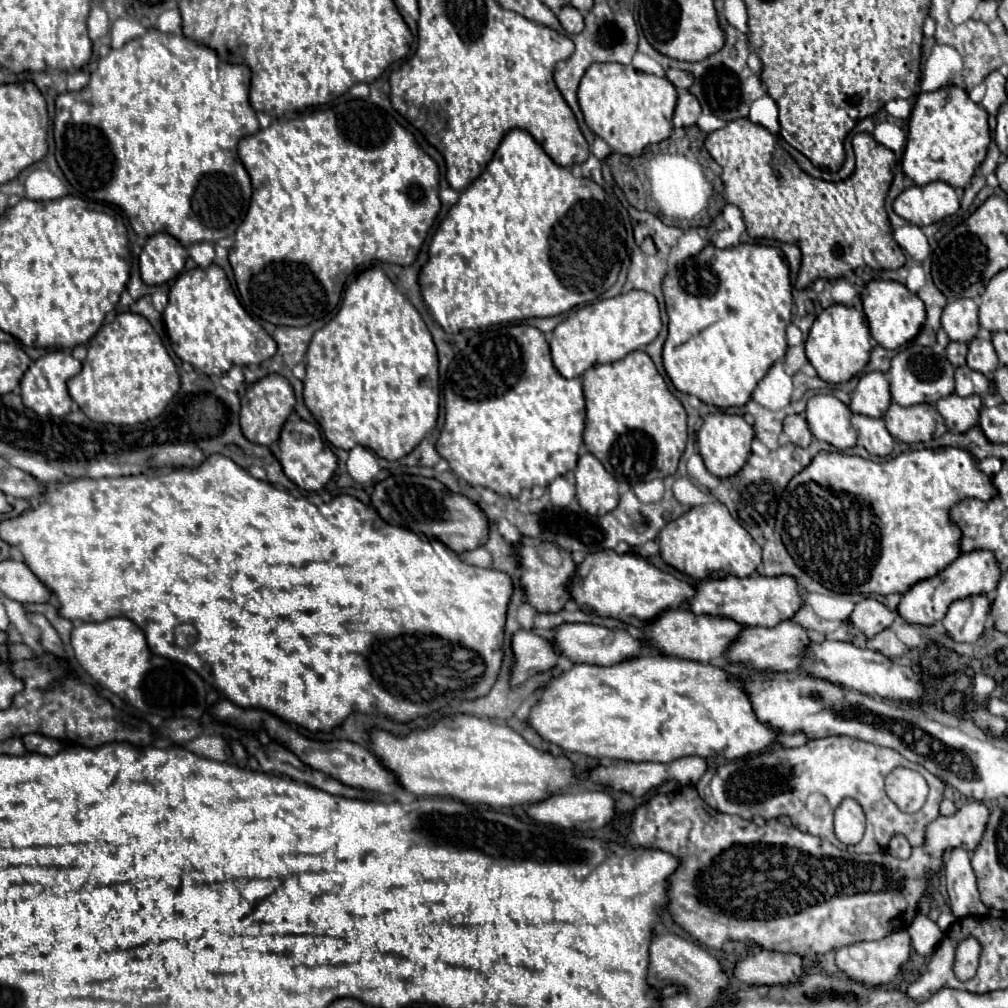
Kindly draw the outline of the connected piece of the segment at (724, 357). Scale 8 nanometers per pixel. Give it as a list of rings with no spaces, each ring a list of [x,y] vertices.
[[[708,244],[664,276],[662,292],[668,312],[668,338],[664,342],[662,360],[674,388],[694,394],[718,408],[744,406],[768,368],[784,356],[788,348],[786,326],[792,318],[792,294],[784,254],[774,246],[760,244],[738,244],[724,250]]]

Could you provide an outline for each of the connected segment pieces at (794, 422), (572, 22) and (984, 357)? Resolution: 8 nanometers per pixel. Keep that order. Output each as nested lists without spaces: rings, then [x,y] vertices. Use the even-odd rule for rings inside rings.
[[[792,414],[792,416],[786,416],[784,418],[784,432],[788,434],[790,442],[796,444],[796,446],[808,446],[810,440],[812,440],[812,434],[808,430],[808,424],[802,416],[798,414]]]
[[[564,6],[564,8],[558,12],[556,18],[560,20],[562,28],[564,28],[568,34],[578,34],[578,32],[584,28],[584,18],[582,18],[582,14],[580,14],[576,8],[572,8],[572,6]]]
[[[974,338],[970,344],[968,344],[968,354],[966,354],[966,362],[972,370],[978,370],[982,374],[992,374],[998,366],[998,356],[996,356],[996,350],[992,346],[990,340],[980,340],[980,338]]]

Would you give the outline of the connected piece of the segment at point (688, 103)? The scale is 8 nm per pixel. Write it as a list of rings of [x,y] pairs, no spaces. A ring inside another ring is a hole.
[[[680,92],[678,94],[678,104],[676,104],[676,110],[674,110],[674,126],[680,128],[680,126],[694,126],[696,120],[700,116],[700,102],[696,100],[696,96],[692,96],[690,92]]]

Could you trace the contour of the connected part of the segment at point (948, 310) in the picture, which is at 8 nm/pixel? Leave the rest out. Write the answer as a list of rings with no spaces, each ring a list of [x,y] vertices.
[[[958,298],[946,304],[942,314],[942,328],[956,342],[970,342],[980,324],[978,324],[978,304],[972,298]]]

